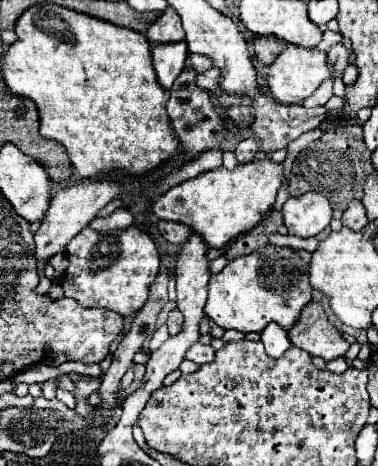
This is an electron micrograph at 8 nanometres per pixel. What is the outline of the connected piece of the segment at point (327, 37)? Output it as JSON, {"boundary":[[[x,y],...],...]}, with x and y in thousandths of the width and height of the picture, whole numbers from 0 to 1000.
{"boundary":[[[854,67],[854,84],[844,88],[844,97],[839,97],[839,105],[849,105],[849,109],[865,109],[876,97],[886,97],[886,92],[902,92],[902,71],[881,71],[881,67]]]}

